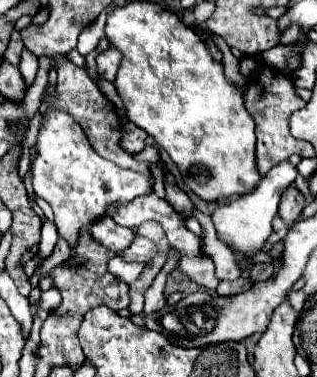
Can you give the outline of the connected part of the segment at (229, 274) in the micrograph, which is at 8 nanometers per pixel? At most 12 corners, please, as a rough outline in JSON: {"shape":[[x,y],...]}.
{"shape":[[195,211],[205,229],[203,251],[211,253],[217,277],[234,281],[243,275],[233,251],[217,239],[211,217]]}

